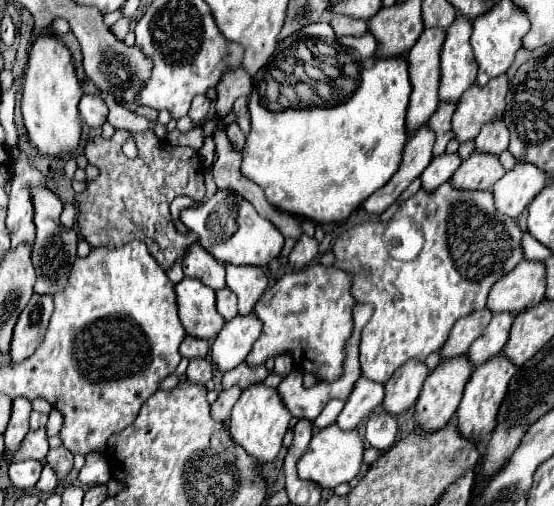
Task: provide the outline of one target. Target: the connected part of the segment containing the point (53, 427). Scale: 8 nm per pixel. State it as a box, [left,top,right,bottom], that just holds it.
[46,409,64,437]

